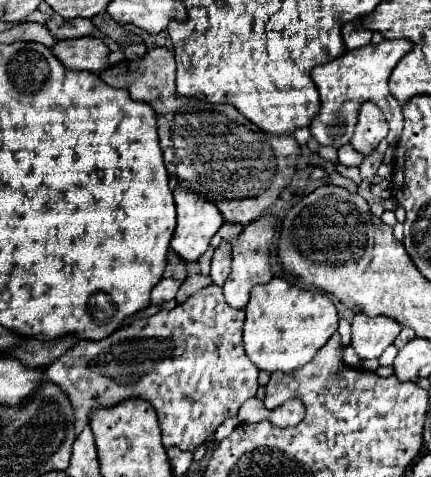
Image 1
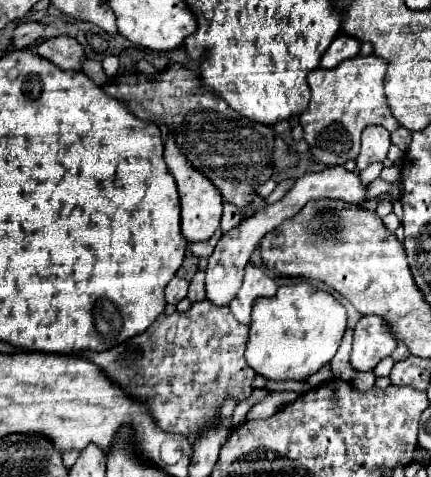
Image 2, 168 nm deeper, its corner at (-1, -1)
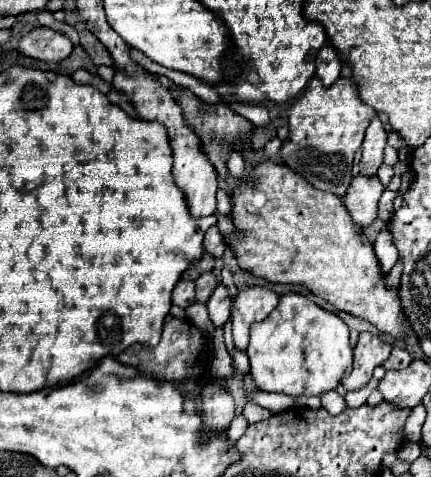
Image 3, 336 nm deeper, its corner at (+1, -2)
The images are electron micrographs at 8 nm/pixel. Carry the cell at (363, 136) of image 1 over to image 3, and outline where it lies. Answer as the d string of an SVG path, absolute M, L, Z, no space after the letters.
M372 120L364 142L362 142L362 160L360 160L360 174L364 176L374 176L376 170L382 164L384 156L384 146L386 146L386 130L381 120Z

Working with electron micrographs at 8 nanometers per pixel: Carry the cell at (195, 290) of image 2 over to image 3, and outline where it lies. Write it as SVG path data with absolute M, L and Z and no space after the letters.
M204 272L204 274L200 274L198 280L196 280L196 302L206 304L208 296L212 294L212 286L216 286L216 282L218 282L218 280L214 278L212 272Z

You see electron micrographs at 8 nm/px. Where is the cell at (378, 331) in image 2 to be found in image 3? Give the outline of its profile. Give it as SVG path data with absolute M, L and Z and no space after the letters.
M360 332L358 344L354 348L352 372L342 376L342 386L346 390L362 388L370 378L376 366L380 366L390 356L392 344L384 342L380 336L370 332Z

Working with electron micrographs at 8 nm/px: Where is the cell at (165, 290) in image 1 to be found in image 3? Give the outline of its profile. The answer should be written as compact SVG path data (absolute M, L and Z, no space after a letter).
M180 280L172 290L172 304L180 306L180 308L186 308L192 302L194 302L194 282Z

